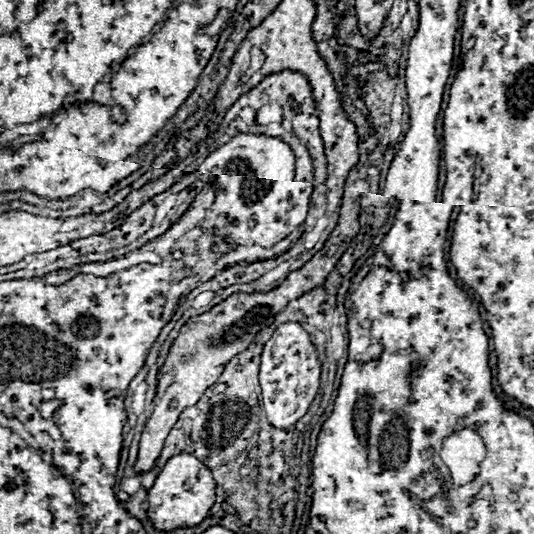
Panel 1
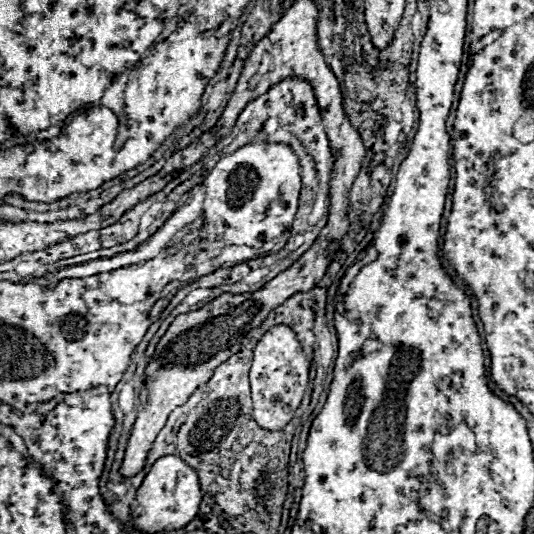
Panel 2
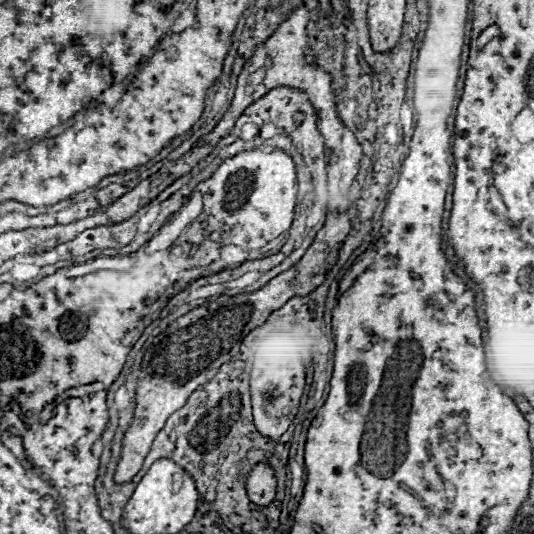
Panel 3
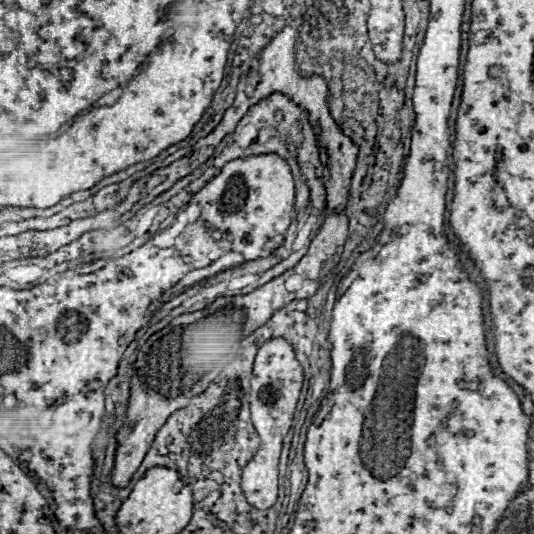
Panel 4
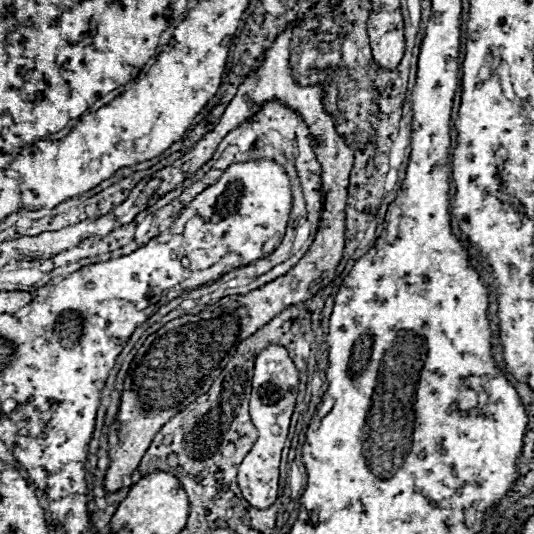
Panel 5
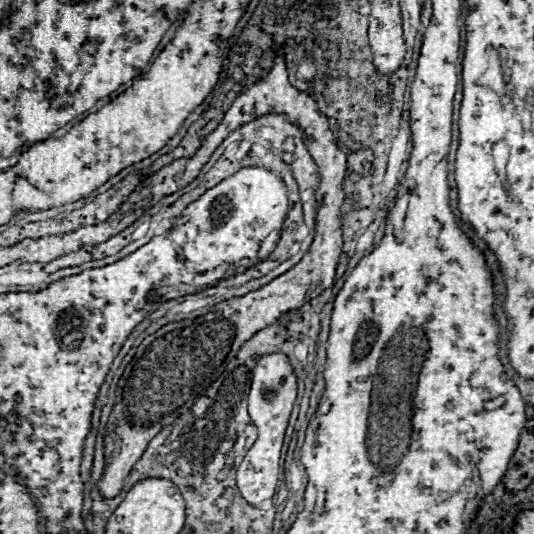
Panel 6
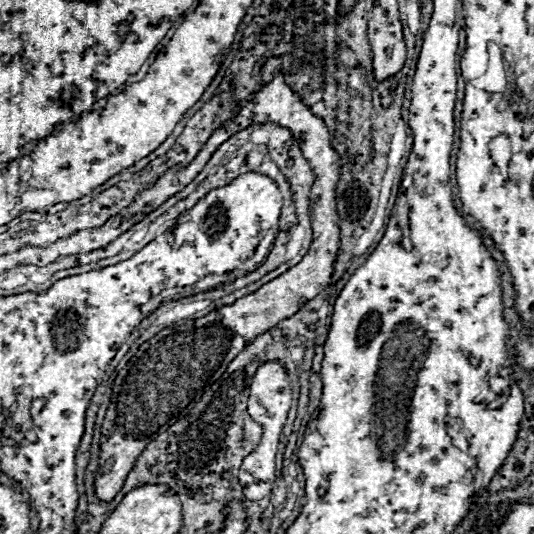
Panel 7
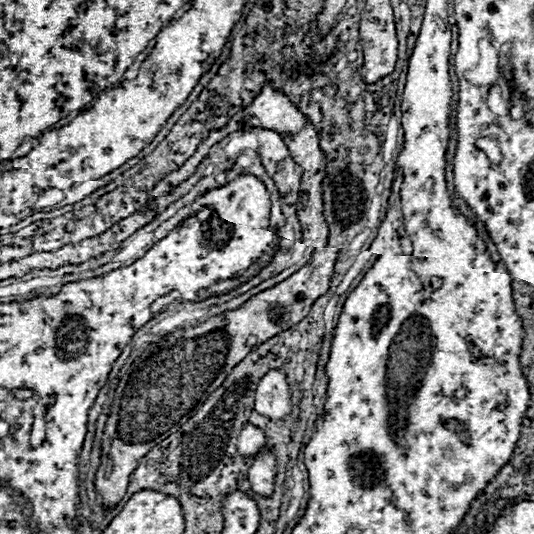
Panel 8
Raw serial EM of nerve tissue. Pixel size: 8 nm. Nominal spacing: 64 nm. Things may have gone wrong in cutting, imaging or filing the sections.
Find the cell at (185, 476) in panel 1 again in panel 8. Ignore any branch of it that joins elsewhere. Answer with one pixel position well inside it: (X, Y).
(148, 529)

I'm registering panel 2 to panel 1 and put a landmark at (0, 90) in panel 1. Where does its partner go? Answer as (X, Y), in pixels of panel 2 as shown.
(9, 92)

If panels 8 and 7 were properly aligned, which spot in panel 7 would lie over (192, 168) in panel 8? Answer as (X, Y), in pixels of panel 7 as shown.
(199, 170)

